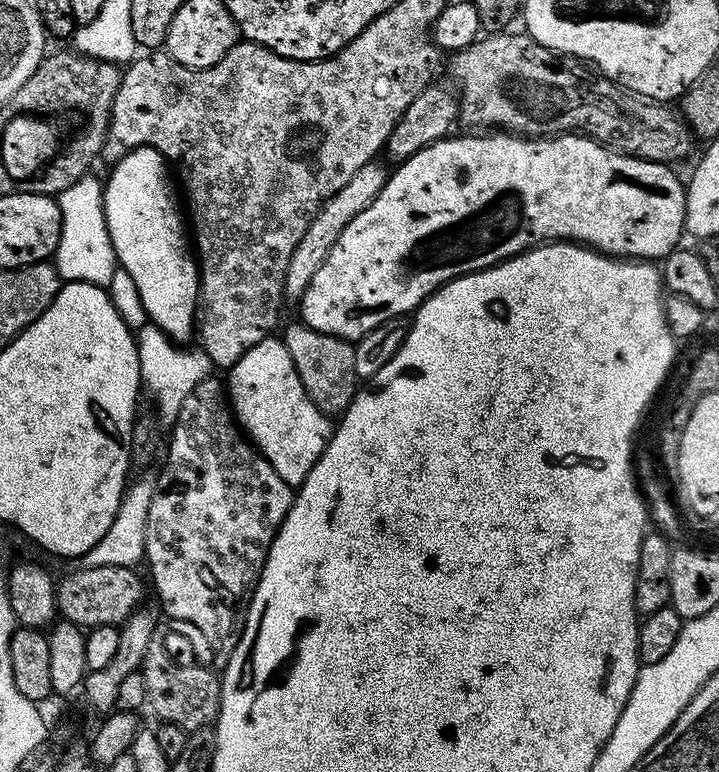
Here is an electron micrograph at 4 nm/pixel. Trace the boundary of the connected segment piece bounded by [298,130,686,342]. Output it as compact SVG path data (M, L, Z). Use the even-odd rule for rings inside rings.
M499 130L489 131L484 136L456 136L449 135L447 138L434 142L422 150L415 152L409 160L397 163L394 171L389 175L388 181L382 186L382 190L338 234L338 242L330 250L326 262L318 266L318 274L314 274L310 286L306 286L304 296L298 301L300 308L299 319L306 326L318 330L322 334L334 334L343 340L361 340L374 326L382 326L382 322L407 317L415 313L416 309L439 290L443 284L448 284L455 276L464 276L467 272L480 272L484 268L494 268L504 260L517 256L520 252L526 252L529 248L545 242L575 242L606 256L617 258L631 258L641 262L660 262L664 257L681 243L680 235L685 235L684 226L684 198L686 184L679 180L668 164L659 164L653 160L643 160L637 156L627 156L625 152L618 152L599 140L593 140L587 134L561 134L558 136L546 136L543 138L529 138L517 136Z

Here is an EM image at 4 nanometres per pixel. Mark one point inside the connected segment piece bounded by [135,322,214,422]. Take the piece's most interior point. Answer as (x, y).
(169, 370)

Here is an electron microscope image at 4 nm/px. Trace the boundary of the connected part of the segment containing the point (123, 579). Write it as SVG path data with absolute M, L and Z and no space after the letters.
M103 564L89 568L81 566L64 577L59 577L56 584L56 610L63 619L78 624L87 630L106 626L121 625L132 617L132 613L141 607L144 596L144 584L136 573L135 567L127 568L117 564Z

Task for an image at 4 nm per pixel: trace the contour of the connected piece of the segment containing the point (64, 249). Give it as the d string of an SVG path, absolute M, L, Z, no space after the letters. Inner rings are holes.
M95 174L78 178L74 186L58 194L62 214L62 234L56 247L54 263L61 281L106 286L116 273L116 251L106 226L104 213L104 184Z

